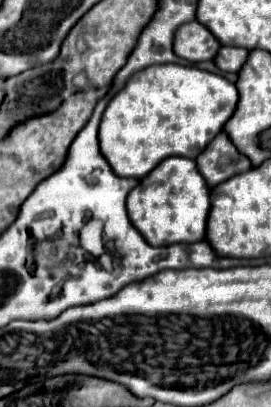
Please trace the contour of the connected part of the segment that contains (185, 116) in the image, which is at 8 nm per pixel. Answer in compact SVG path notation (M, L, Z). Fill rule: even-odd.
M156 64L152 68L144 68L142 72L132 74L126 86L108 102L98 134L100 152L116 176L124 178L142 178L168 156L184 156L194 160L204 150L204 146L224 128L226 120L236 110L236 102L236 86L218 74L180 64Z

